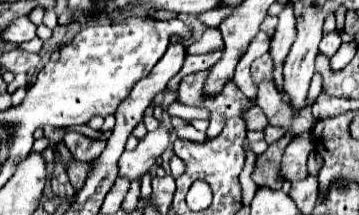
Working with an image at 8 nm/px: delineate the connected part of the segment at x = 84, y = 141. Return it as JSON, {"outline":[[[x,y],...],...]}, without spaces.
{"outline":[[[73,130],[65,132],[63,142],[65,142],[65,146],[69,148],[69,152],[73,154],[73,158],[77,158],[77,160],[81,160],[81,162],[87,162],[87,160],[93,160],[95,156],[99,156],[99,154],[103,152],[103,146],[107,144],[105,140],[87,138],[87,136],[77,134],[77,132],[73,132]]]}

